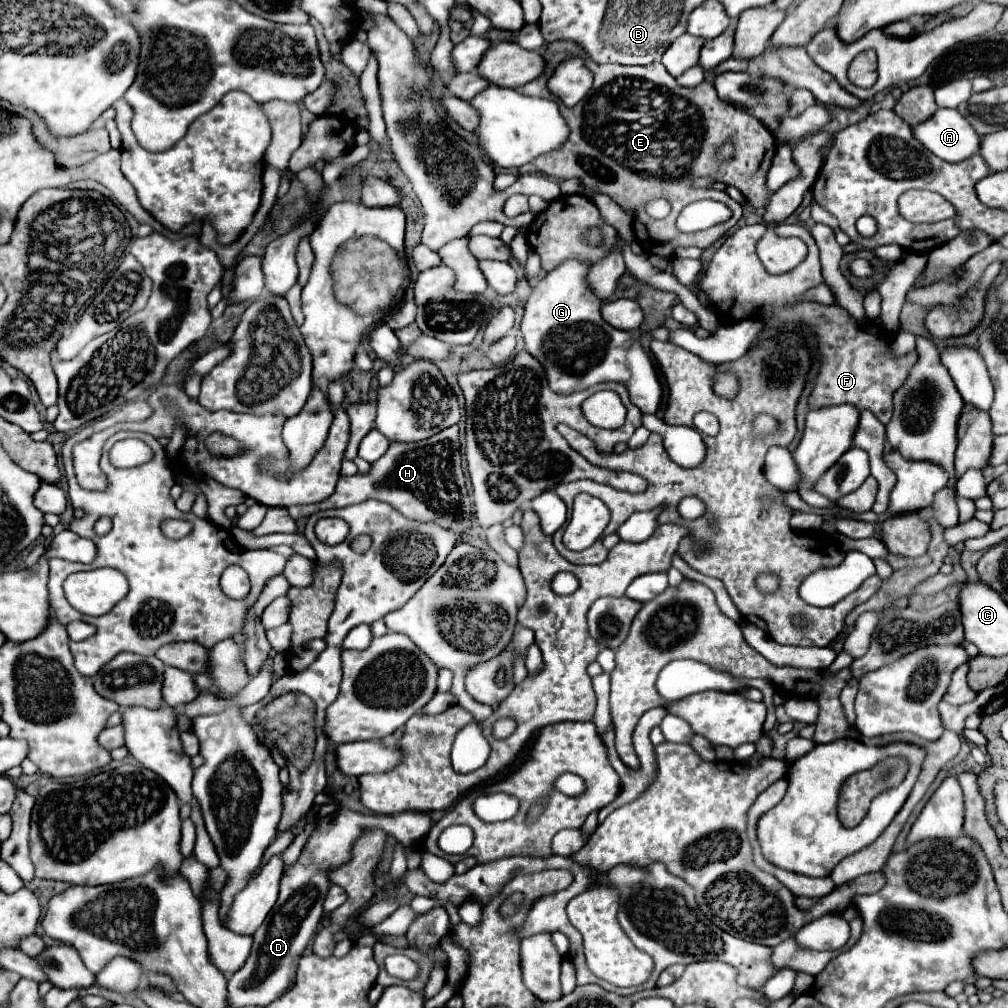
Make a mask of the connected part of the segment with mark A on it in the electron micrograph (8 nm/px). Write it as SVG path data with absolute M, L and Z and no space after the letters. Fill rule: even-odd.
M937 109L931 121L913 127L915 137L939 159L959 163L979 151L981 137L957 109Z

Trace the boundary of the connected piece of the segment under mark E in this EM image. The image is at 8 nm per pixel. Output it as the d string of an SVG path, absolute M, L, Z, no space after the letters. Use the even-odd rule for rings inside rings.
M571 41L547 43L541 53L547 61L547 69L543 77L521 87L521 93L553 99L553 93L547 89L547 79L553 75L555 67L569 57L581 57L585 61L595 75L595 85L589 91L589 99L585 99L587 115L585 105L575 105L571 109L561 105L561 113L571 127L571 135L563 149L537 157L533 165L541 173L559 181L577 177L585 187L609 195L617 205L621 205L621 209L635 211L635 237L645 253L667 259L673 257L677 247L693 245L707 249L741 219L741 205L737 201L733 201L727 193L695 187L695 177L711 175L725 185L737 187L741 193L745 193L753 207L765 207L769 203L771 191L767 189L765 179L773 155L767 151L767 147L775 147L775 139L761 121L751 117L751 113L721 101L713 83L705 81L693 89L681 87L661 63L651 63L645 67L597 65L587 57L587 53L583 53L579 45ZM727 141L735 147L733 157L725 161L715 159L715 151ZM655 197L663 197L671 203L669 217L651 219L645 213L643 203ZM699 199L713 199L729 205L733 219L699 233L677 231L675 219L679 211Z

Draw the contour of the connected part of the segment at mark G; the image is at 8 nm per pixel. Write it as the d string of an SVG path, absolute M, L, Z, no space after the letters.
M565 261L549 271L529 295L523 307L521 333L525 349L543 365L555 393L569 395L603 381L617 381L631 393L641 413L657 413L663 399L663 385L643 345L629 331L607 325L601 317L601 301L589 291L585 275L591 263Z

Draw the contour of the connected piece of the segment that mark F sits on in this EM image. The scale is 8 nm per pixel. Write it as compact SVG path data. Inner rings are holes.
M781 223L775 227L775 233L779 237L799 237L805 245L807 245L807 257L791 271L781 273L781 275L771 275L763 263L759 261L757 253L755 253L755 243L763 237L765 233L765 225L749 225L749 227L741 227L739 231L735 231L733 235L729 235L725 239L725 243L717 249L717 253L713 255L713 259L709 261L707 271L701 275L701 279L697 281L697 289L701 289L707 295L707 301L715 307L721 323L735 323L747 317L754 317L763 307L771 307L771 319L763 321L762 333L775 332L784 326L797 325L804 329L803 332L809 342L813 342L813 335L816 341L816 349L819 354L819 375L815 379L815 387L811 391L809 397L809 407L811 409L819 409L819 407L831 407L831 405L843 405L849 403L853 407L857 407L859 411L863 409L871 409L873 415L881 421L881 423L889 423L891 415L893 415L893 393L907 381L907 375L911 371L911 367L917 363L917 351L911 351L907 355L897 357L893 353L891 347L891 337L889 335L881 335L881 333L871 333L865 329L865 325L857 323L847 309L839 307L839 305L821 305L821 303L813 303L813 301L803 301L801 295L823 283L821 277L821 263L819 263L819 249L815 239L811 237L809 229L801 227L801 225L789 225L789 223Z

